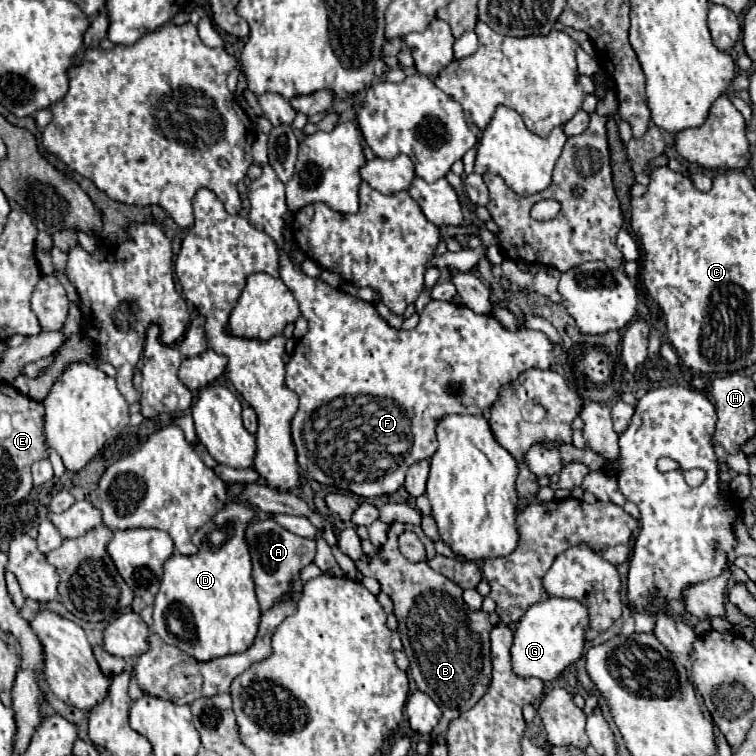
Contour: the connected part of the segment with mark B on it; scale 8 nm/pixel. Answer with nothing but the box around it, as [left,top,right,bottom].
[357,524,491,742]

